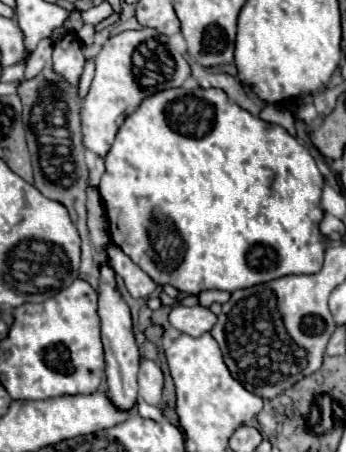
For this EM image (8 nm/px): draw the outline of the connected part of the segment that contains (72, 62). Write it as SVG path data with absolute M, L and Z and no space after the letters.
M65 33L61 39L53 45L53 71L57 75L63 75L71 85L79 83L79 77L83 73L85 55L79 39L75 33Z

